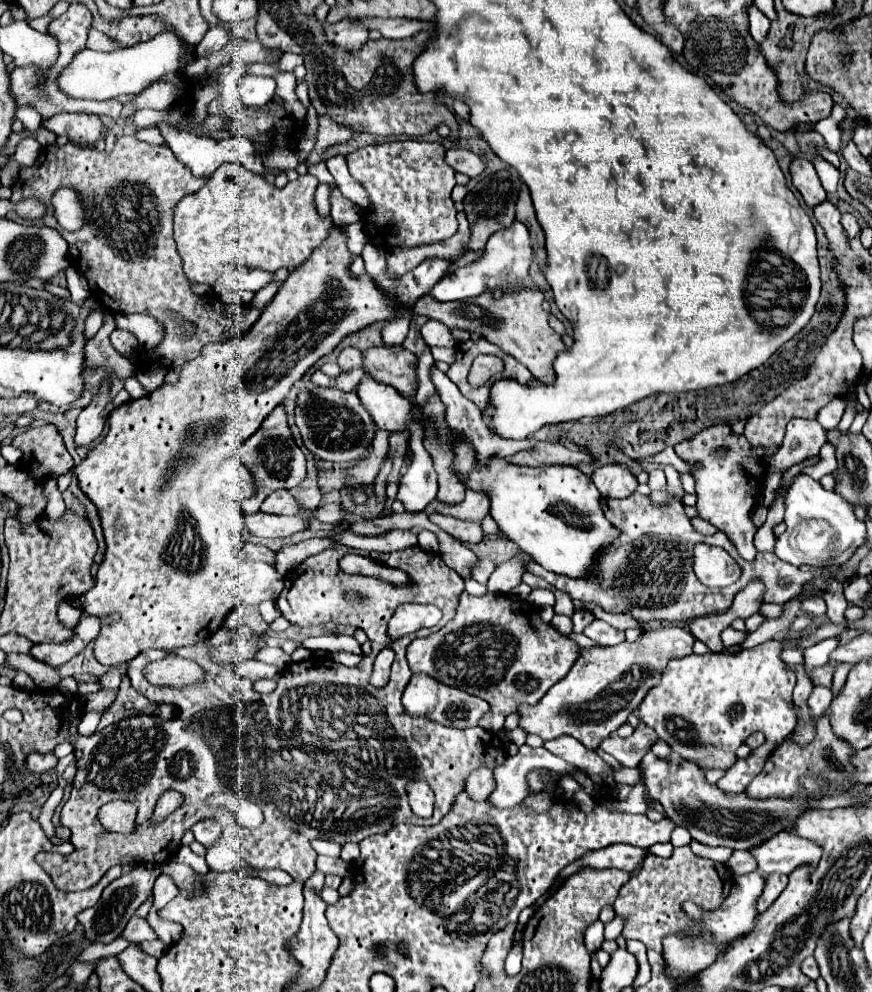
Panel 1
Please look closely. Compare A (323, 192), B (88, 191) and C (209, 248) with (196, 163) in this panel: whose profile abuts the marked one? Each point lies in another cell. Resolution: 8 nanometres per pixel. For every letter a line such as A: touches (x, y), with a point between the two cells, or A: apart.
A: apart
B: touches (180, 161)
C: touches (238, 164)

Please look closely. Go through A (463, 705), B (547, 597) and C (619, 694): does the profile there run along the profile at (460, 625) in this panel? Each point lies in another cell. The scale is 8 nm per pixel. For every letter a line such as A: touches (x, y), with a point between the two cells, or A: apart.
A: touches (460, 690)
B: touches (531, 603)
C: touches (552, 685)

